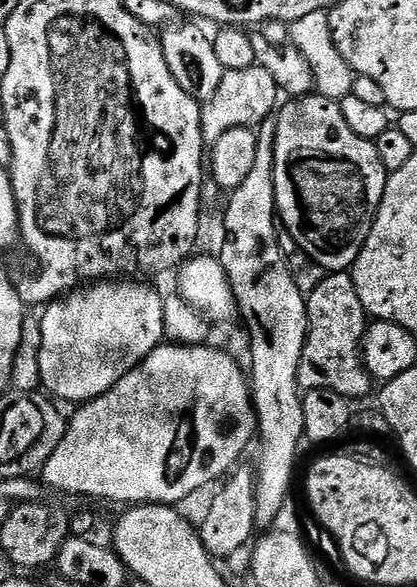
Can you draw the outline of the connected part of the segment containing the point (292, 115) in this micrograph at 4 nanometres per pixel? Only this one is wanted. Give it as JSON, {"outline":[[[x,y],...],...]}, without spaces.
{"outline":[[[311,93],[290,101],[277,112],[276,145],[274,146],[274,188],[276,189],[276,209],[281,226],[292,233],[296,245],[315,259],[327,273],[349,272],[380,209],[388,172],[376,153],[373,142],[364,137],[356,137],[344,121],[342,104],[324,95]]]}

